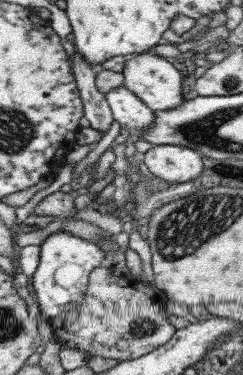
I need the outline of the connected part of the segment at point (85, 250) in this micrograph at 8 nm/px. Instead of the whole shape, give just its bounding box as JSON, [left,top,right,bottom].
[30,230,105,324]

